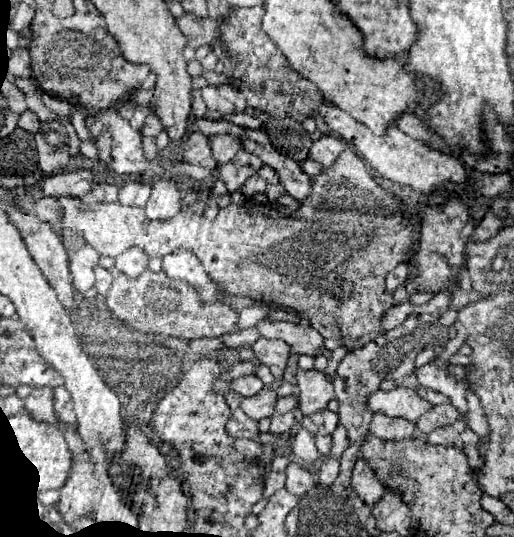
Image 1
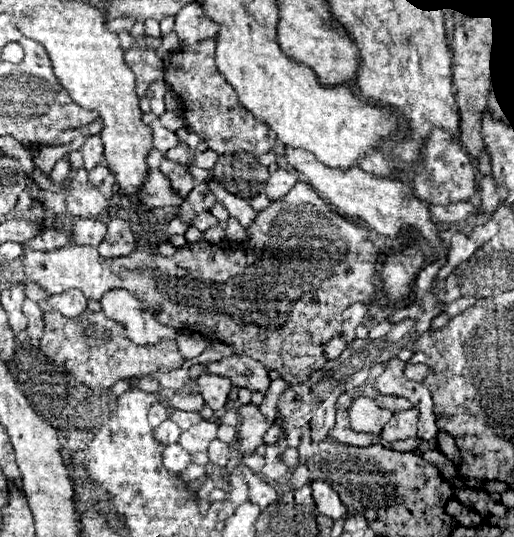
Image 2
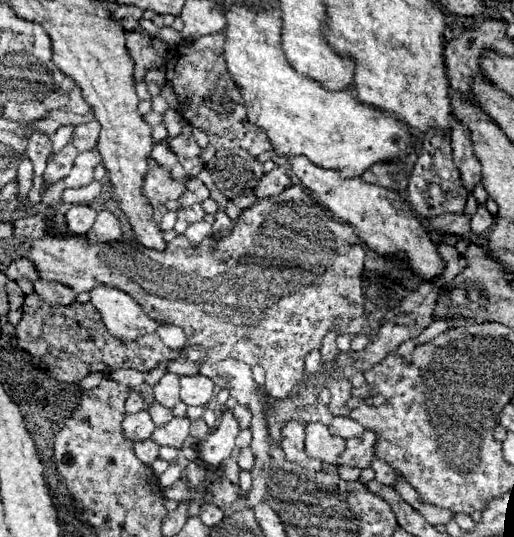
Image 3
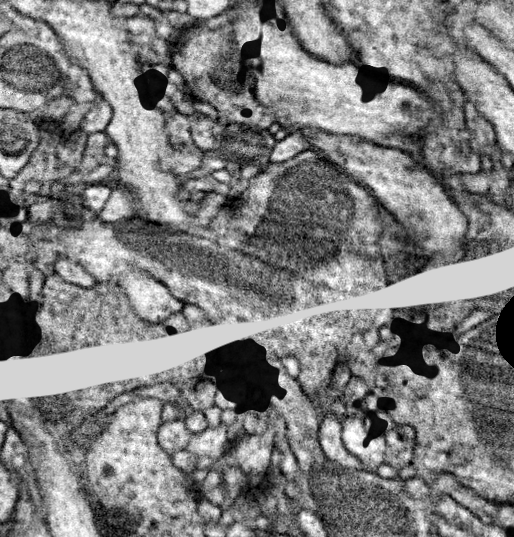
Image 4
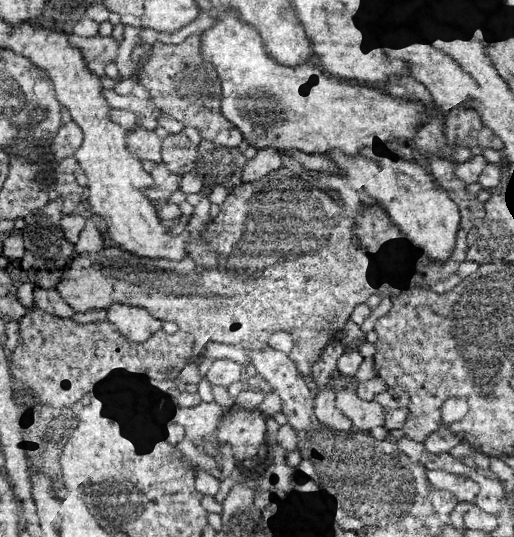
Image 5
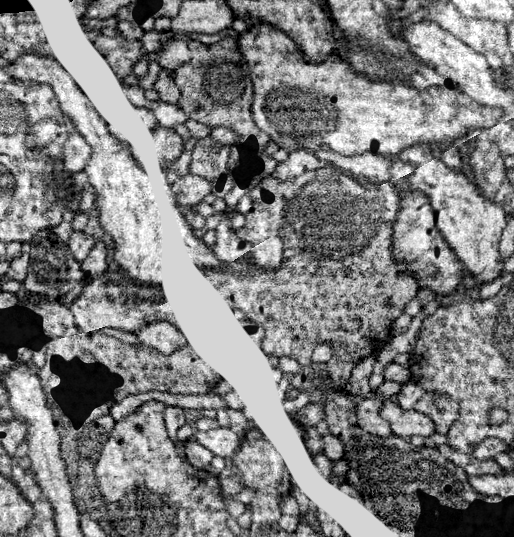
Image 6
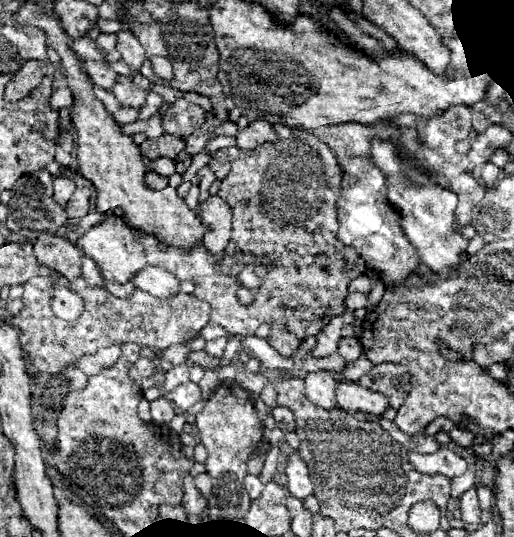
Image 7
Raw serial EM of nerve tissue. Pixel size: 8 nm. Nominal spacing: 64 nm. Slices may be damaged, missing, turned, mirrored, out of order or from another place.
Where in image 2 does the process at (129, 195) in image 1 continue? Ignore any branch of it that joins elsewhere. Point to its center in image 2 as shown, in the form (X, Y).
(87, 233)

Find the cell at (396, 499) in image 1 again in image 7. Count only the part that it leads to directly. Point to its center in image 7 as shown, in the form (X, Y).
(323, 533)

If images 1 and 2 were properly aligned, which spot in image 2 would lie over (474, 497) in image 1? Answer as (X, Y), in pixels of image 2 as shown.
(438, 503)

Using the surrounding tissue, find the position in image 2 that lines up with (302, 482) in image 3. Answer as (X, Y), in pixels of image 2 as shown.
(353, 459)

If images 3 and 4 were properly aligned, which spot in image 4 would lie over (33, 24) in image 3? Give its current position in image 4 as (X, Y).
(36, 16)

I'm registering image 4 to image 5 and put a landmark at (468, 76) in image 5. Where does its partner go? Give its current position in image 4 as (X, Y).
(502, 78)

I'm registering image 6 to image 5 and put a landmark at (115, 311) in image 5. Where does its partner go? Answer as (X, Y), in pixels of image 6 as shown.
(139, 325)

